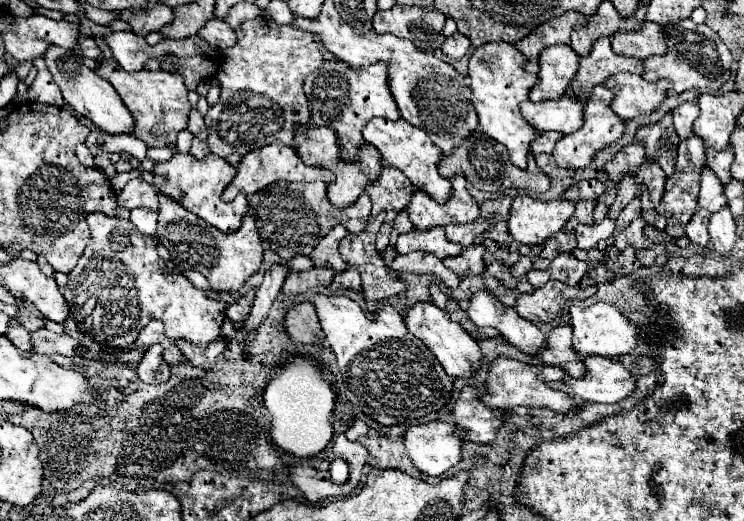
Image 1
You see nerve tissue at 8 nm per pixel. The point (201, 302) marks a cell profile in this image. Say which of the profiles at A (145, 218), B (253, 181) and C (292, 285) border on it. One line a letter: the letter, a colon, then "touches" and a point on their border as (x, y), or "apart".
A: touches (138, 229)
B: apart
C: apart

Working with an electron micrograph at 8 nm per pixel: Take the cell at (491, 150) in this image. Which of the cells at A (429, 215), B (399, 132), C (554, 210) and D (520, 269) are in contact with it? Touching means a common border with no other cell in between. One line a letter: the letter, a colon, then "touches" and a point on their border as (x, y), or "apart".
A: touches (463, 177)
B: touches (439, 172)
C: touches (528, 194)
D: apart

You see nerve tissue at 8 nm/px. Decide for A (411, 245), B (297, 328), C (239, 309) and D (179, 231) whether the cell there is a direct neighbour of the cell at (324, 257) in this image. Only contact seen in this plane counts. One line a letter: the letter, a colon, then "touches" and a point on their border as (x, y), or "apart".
A: apart
B: apart
C: apart
D: apart

